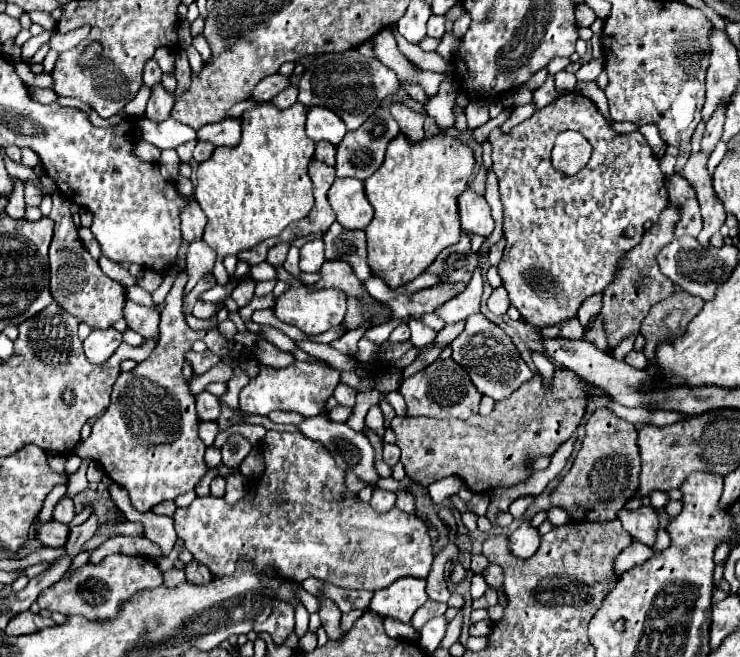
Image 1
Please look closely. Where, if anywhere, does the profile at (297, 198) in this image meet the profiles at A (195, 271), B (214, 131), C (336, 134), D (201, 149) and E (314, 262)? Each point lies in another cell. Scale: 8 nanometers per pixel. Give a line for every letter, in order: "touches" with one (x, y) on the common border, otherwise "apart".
A: touches (210, 247)
B: touches (239, 139)
C: touches (305, 129)
D: touches (209, 157)
E: apart

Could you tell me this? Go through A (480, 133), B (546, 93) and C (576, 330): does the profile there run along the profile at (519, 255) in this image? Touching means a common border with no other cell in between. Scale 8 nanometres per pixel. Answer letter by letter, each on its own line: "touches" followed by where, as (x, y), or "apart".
A: touches (491, 130)
B: touches (547, 104)
C: touches (559, 323)

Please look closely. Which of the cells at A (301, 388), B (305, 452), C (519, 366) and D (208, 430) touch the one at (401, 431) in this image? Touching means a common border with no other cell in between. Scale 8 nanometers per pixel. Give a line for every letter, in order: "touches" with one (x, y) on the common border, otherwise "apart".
A: apart
B: apart
C: touches (516, 388)
D: apart

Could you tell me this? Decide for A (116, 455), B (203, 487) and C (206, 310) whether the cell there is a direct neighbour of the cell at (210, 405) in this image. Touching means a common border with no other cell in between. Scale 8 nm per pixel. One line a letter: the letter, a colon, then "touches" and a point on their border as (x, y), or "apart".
A: touches (196, 410)
B: apart
C: apart

